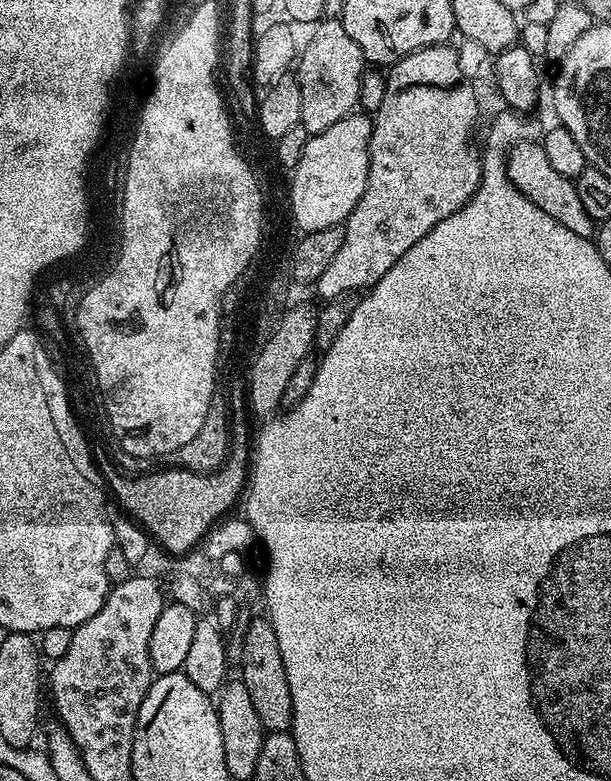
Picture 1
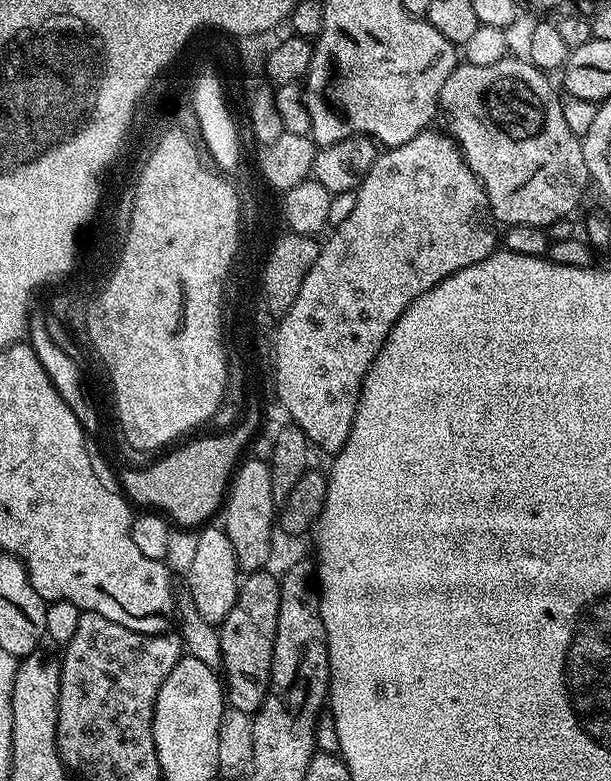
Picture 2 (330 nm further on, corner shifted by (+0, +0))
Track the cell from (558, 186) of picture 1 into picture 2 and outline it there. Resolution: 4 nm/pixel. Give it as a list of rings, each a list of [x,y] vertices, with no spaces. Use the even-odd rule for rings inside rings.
[[[505,58],[492,63],[491,66],[474,66],[467,62],[457,63],[456,68],[450,74],[450,78],[446,78],[445,84],[442,85],[439,111],[442,113],[442,120],[444,116],[445,122],[448,123],[448,128],[446,127],[447,135],[455,140],[456,147],[464,156],[464,161],[468,163],[470,170],[474,170],[474,174],[482,182],[482,186],[486,190],[486,198],[490,202],[492,215],[504,226],[521,224],[522,226],[538,226],[547,229],[548,225],[571,217],[572,211],[579,206],[584,191],[590,188],[590,177],[581,137],[575,136],[570,130],[570,126],[566,126],[566,114],[562,114],[564,100],[558,88],[558,93],[556,93],[555,86],[548,80],[551,80],[549,73],[543,72],[541,68],[534,67],[527,59]]]

